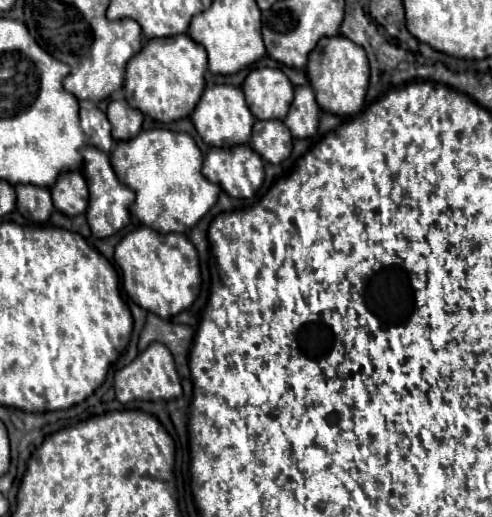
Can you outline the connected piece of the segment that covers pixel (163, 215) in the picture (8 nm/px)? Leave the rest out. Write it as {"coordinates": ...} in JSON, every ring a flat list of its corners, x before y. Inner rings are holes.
{"coordinates":[[144,129,128,141,118,141,110,151,110,163,118,179,136,193,130,213,160,233,186,233,212,209,220,193,220,185,208,183,200,173,202,153,188,133]]}

